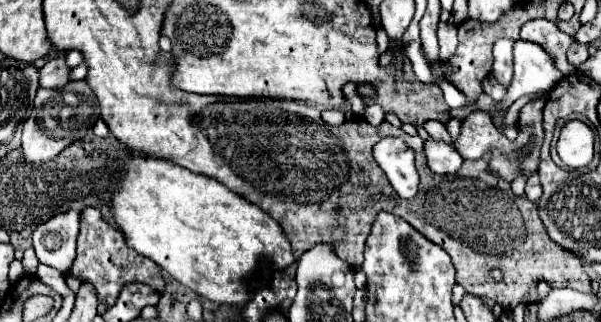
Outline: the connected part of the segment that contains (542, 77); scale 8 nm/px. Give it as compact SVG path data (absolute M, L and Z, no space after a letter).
M520 39L514 43L514 77L502 107L508 109L522 95L550 91L558 81L562 81L562 71L554 65L554 59L540 45Z

